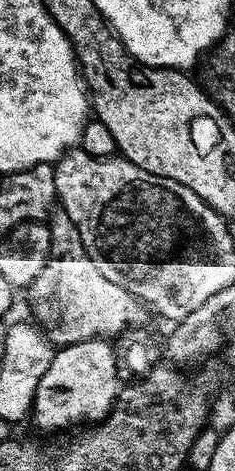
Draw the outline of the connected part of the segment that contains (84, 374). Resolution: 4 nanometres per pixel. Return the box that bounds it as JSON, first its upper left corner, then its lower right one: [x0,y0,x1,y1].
[33,338,117,432]

